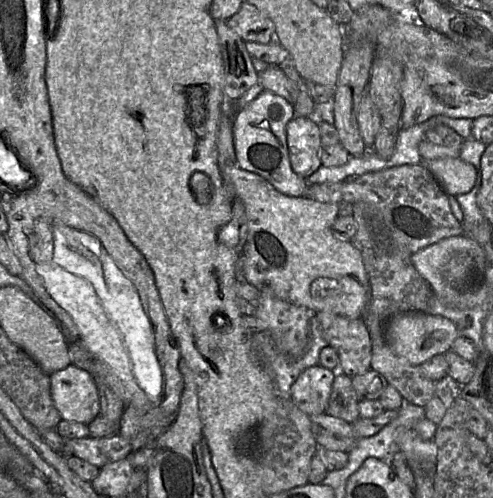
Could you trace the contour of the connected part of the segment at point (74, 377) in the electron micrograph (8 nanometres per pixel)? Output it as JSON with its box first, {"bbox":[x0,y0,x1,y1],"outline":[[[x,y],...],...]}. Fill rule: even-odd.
{"bbox":[50,364,100,425],"outline":[[[74,364],[50,375],[51,396],[61,419],[88,425],[100,413],[94,378]]]}

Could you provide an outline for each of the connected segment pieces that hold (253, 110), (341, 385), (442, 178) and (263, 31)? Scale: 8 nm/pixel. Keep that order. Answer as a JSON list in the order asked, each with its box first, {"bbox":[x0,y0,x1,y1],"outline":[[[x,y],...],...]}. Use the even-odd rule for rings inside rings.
[{"bbox":[234,90,309,196],"outline":[[[262,90],[234,118],[236,164],[244,170],[259,174],[284,194],[306,196],[309,184],[292,169],[287,146],[287,124],[295,116],[294,106],[285,98],[269,90]]]},{"bbox":[325,372,360,423],"outline":[[[337,372],[325,413],[353,423],[360,418],[358,406],[359,400],[352,386],[352,378],[342,372]]]},{"bbox":[424,157,477,196],"outline":[[[459,157],[434,159],[424,165],[445,193],[451,196],[469,193],[477,179],[475,166]]]},{"bbox":[226,1,276,44],"outline":[[[244,1],[240,9],[226,20],[245,42],[268,44],[276,39],[273,21],[255,5]]]}]

